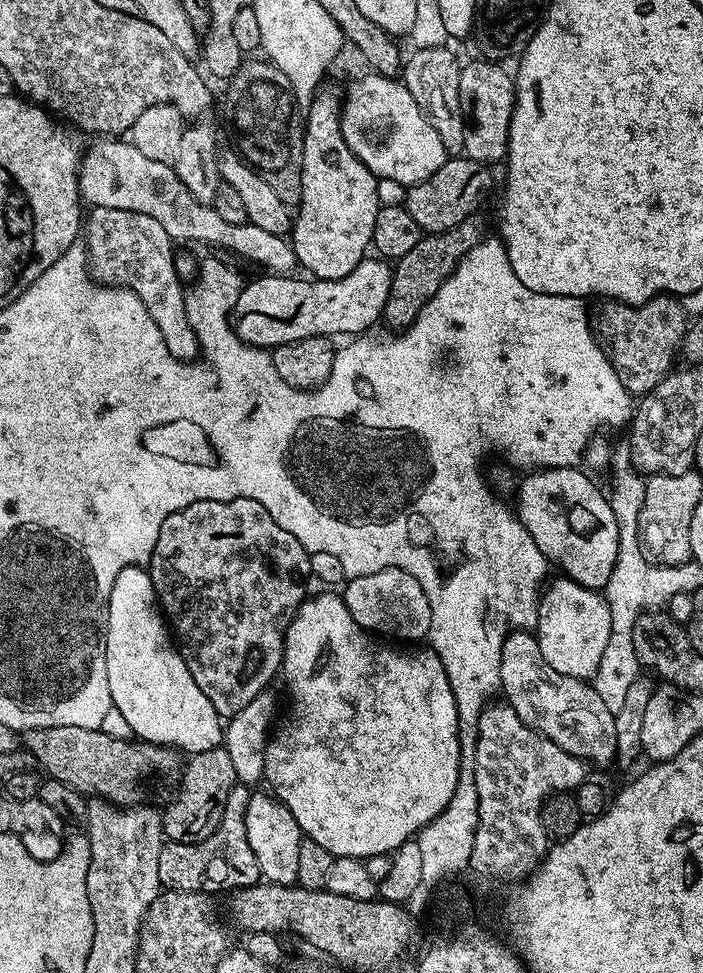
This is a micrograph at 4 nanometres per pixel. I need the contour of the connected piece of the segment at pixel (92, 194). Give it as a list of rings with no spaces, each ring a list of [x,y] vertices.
[[[100,138],[92,149],[87,149],[86,155],[80,161],[80,195],[85,205],[92,208],[113,208],[114,210],[134,210],[138,214],[150,214],[157,222],[162,222],[168,237],[173,242],[180,240],[193,240],[196,244],[213,244],[216,248],[225,248],[236,256],[245,256],[256,264],[265,264],[265,269],[276,274],[288,274],[297,267],[296,255],[291,243],[285,237],[278,234],[269,234],[261,230],[259,226],[246,223],[242,226],[234,226],[225,222],[212,207],[194,198],[190,190],[178,178],[176,169],[166,162],[154,162],[146,158],[135,146],[124,138]]]

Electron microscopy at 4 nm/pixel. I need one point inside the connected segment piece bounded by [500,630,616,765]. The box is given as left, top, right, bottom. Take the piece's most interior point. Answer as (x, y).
(567, 710)

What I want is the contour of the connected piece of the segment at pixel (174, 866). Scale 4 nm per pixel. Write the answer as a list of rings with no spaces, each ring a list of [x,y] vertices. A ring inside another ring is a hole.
[[[237,782],[226,800],[222,822],[210,838],[201,844],[169,843],[161,847],[158,854],[158,878],[165,889],[174,892],[231,893],[233,890],[249,888],[261,883],[258,860],[246,836],[246,808],[253,789]]]

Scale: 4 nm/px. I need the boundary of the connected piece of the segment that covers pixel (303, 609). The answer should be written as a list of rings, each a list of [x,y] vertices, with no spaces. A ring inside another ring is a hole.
[[[324,590],[321,596],[305,599],[296,611],[288,627],[284,639],[284,662],[282,680],[288,683],[288,692],[292,695],[292,708],[296,713],[292,716],[292,724],[285,728],[277,727],[269,739],[264,763],[264,780],[269,784],[275,797],[286,805],[290,813],[297,819],[303,835],[309,840],[318,842],[330,850],[333,858],[352,856],[355,860],[364,860],[378,854],[391,854],[401,848],[406,841],[413,839],[421,828],[431,820],[454,798],[454,790],[460,781],[460,723],[458,722],[458,706],[454,702],[454,694],[450,690],[450,682],[446,678],[446,670],[438,658],[438,654],[428,646],[408,646],[405,652],[396,648],[383,648],[375,635],[363,628],[358,628],[350,610],[346,606],[343,595],[336,596],[332,590]]]

